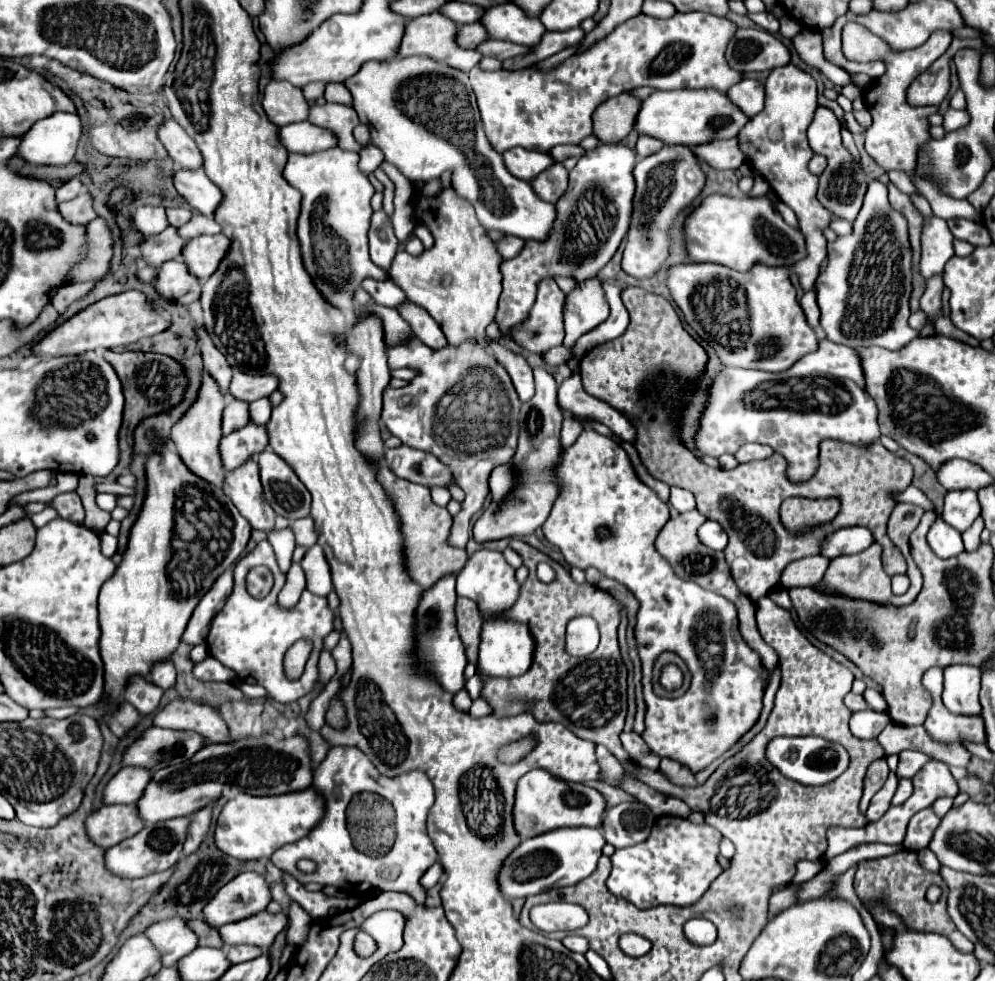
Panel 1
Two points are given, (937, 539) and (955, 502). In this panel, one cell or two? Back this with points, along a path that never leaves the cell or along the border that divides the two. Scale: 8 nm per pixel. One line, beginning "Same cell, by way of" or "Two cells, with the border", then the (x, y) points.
Two cells, with the border (942, 516), (950, 527), (953, 527), (962, 534)

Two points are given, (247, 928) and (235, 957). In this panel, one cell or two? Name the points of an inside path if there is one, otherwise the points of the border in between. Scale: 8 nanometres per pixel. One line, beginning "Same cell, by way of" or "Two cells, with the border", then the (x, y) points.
Two cells, with the border (225, 946), (238, 946), (239, 944), (250, 944), (261, 947), (264, 951)

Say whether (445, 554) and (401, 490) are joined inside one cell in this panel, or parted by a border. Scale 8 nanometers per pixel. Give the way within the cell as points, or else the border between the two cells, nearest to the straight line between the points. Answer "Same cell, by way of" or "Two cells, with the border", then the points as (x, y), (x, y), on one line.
Same cell, by way of (417, 524)

